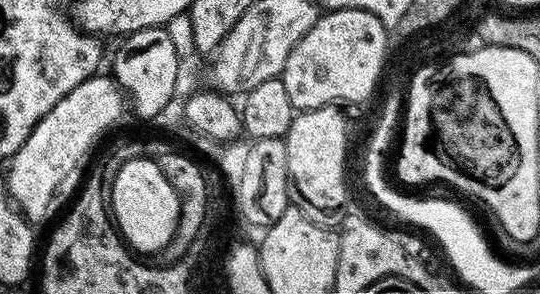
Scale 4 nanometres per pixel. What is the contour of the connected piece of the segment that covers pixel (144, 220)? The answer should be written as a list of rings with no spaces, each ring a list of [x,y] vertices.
[[[145,156],[125,162],[117,171],[111,188],[111,207],[115,224],[132,250],[140,254],[155,253],[175,241],[175,228],[179,222],[179,197],[173,191],[169,179],[161,175],[158,160]]]

